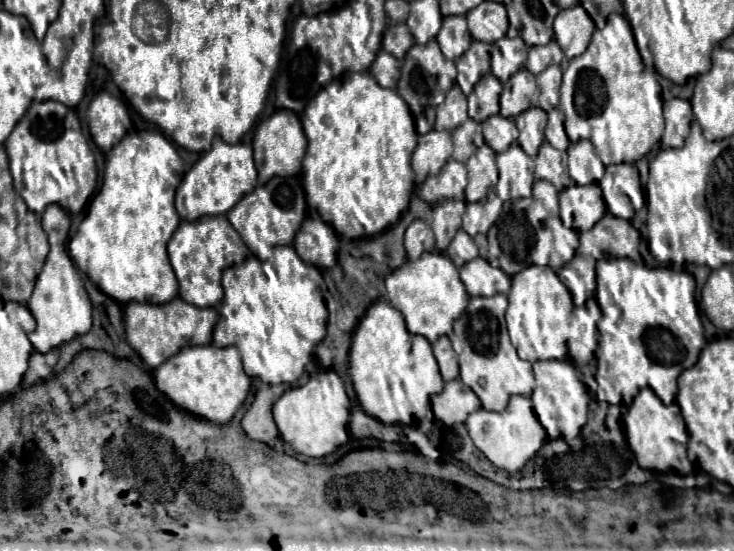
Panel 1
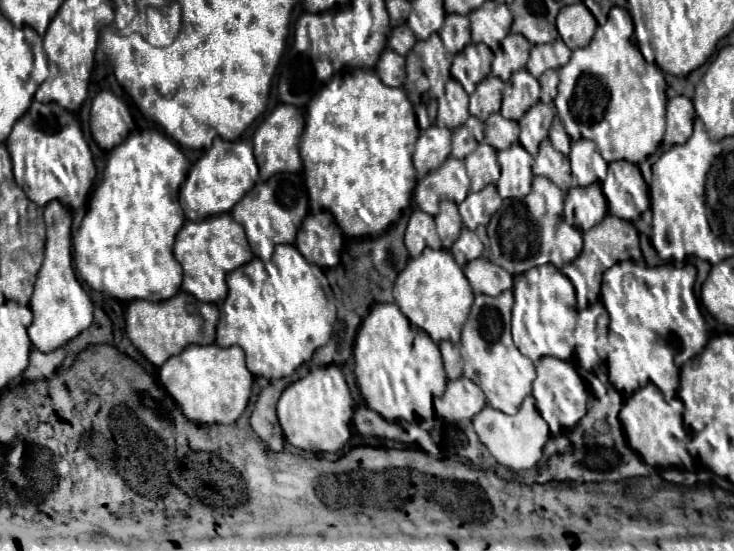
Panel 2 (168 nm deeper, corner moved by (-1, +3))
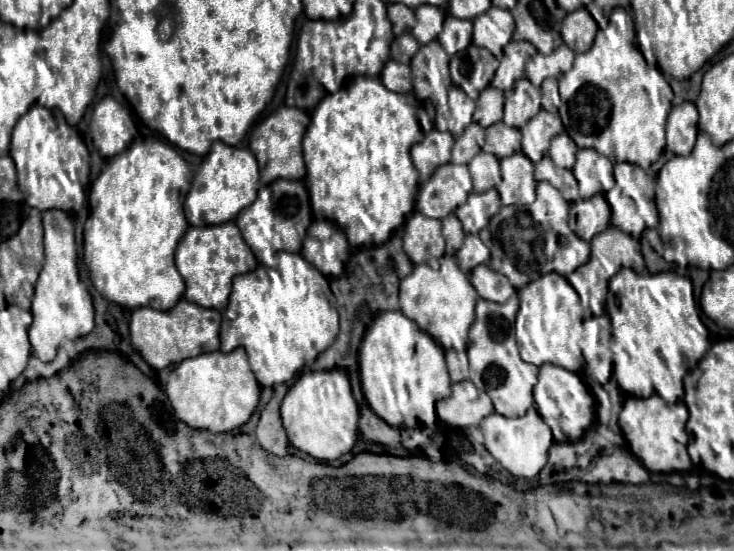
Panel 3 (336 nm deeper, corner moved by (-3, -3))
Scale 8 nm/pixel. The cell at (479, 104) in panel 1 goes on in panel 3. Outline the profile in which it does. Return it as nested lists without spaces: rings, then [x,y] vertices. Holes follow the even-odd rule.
[[[487,86],[481,94],[479,94],[479,100],[477,100],[477,110],[473,114],[473,121],[477,124],[481,124],[483,128],[499,122],[503,118],[503,92],[493,88],[493,86]]]

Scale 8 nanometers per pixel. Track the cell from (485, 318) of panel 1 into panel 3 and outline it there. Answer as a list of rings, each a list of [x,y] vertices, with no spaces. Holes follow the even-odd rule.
[[[513,296],[505,304],[497,302],[477,302],[475,322],[469,330],[469,366],[471,366],[471,382],[489,394],[493,400],[495,412],[515,418],[525,414],[533,406],[533,386],[538,382],[539,368],[521,360],[517,344],[515,344],[515,314],[519,310],[519,298]]]

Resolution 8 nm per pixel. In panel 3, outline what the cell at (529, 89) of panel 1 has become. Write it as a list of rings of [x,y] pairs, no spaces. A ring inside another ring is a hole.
[[[527,78],[515,82],[513,90],[505,100],[505,118],[503,122],[513,128],[523,128],[533,114],[541,110],[541,90],[535,88]]]

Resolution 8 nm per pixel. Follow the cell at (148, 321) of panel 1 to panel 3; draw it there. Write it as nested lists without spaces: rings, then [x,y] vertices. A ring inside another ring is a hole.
[[[179,300],[177,306],[173,306],[171,310],[141,307],[131,313],[131,344],[141,352],[143,360],[149,366],[155,370],[163,370],[185,358],[219,350],[219,324],[221,314],[217,310],[205,310],[187,300]]]

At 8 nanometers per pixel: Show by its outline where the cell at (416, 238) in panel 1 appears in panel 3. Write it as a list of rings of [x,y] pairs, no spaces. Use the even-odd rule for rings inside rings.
[[[413,212],[405,224],[403,248],[413,264],[433,262],[445,254],[445,240],[441,236],[441,220],[425,218]]]

